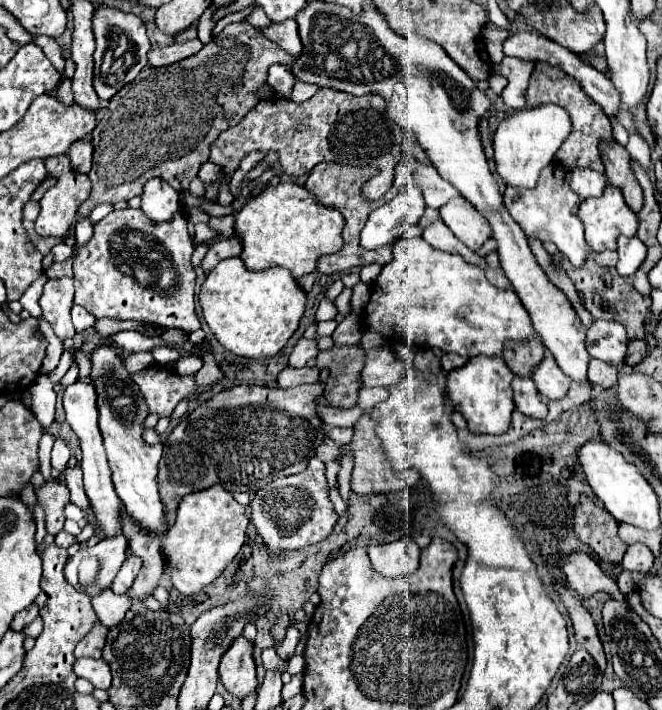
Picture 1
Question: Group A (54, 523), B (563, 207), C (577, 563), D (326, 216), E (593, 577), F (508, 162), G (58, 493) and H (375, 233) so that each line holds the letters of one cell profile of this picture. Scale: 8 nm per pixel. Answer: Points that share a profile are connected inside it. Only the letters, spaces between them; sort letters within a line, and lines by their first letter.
A G
B
C E
D
F
H

